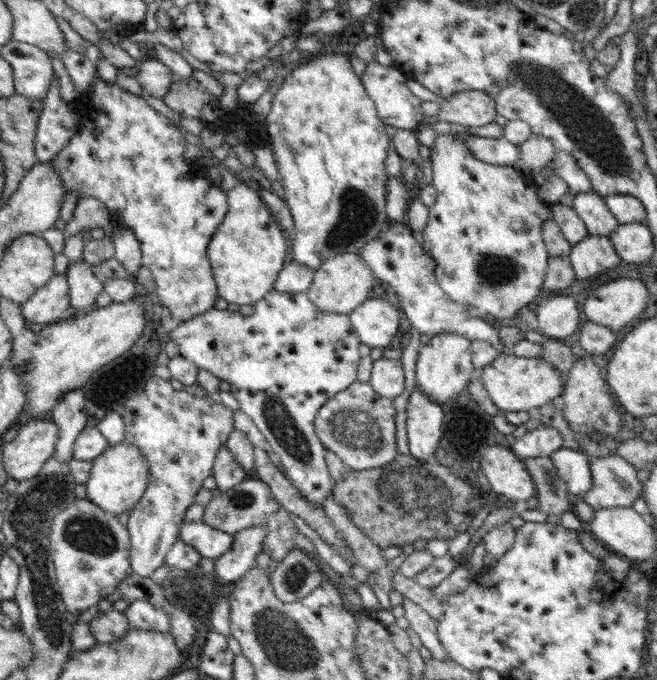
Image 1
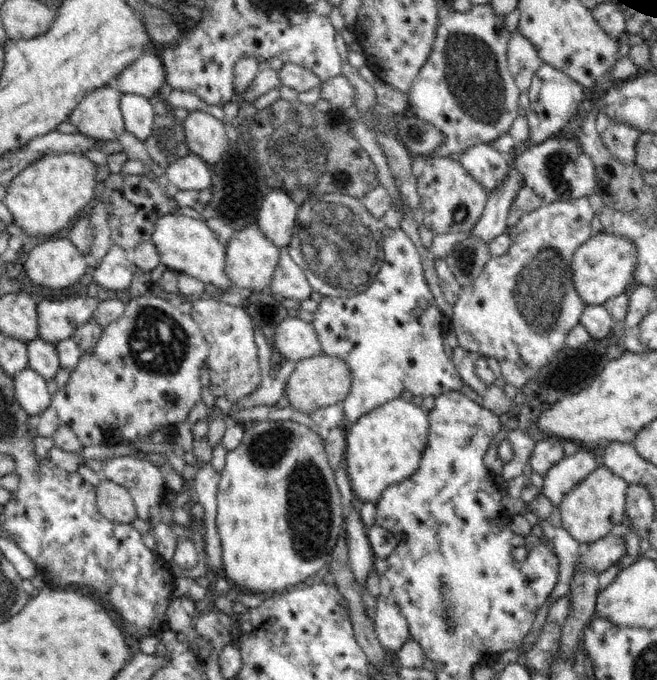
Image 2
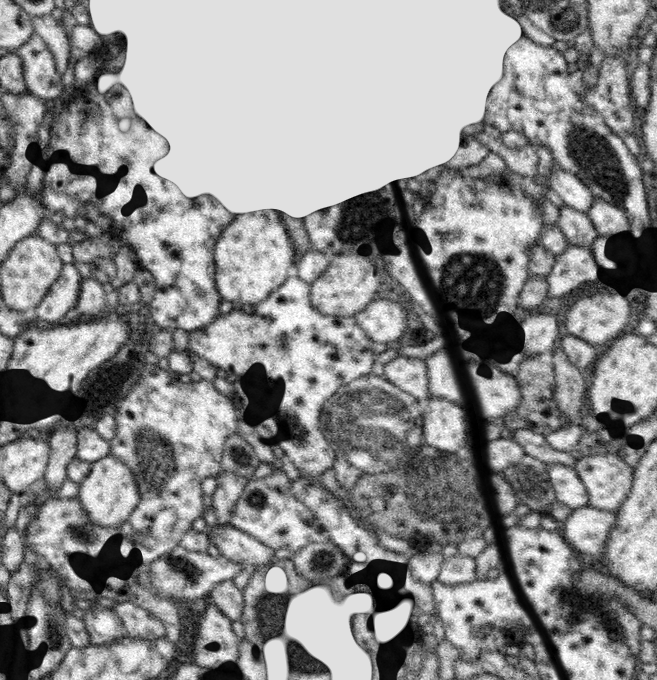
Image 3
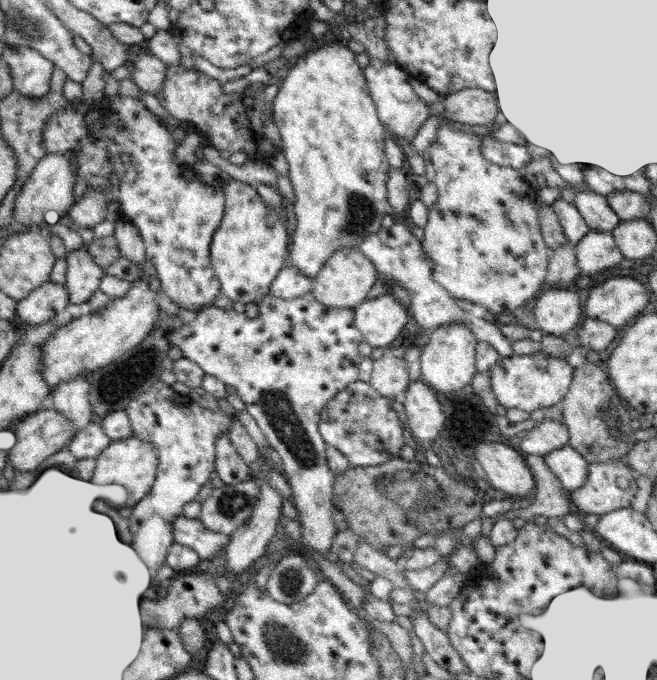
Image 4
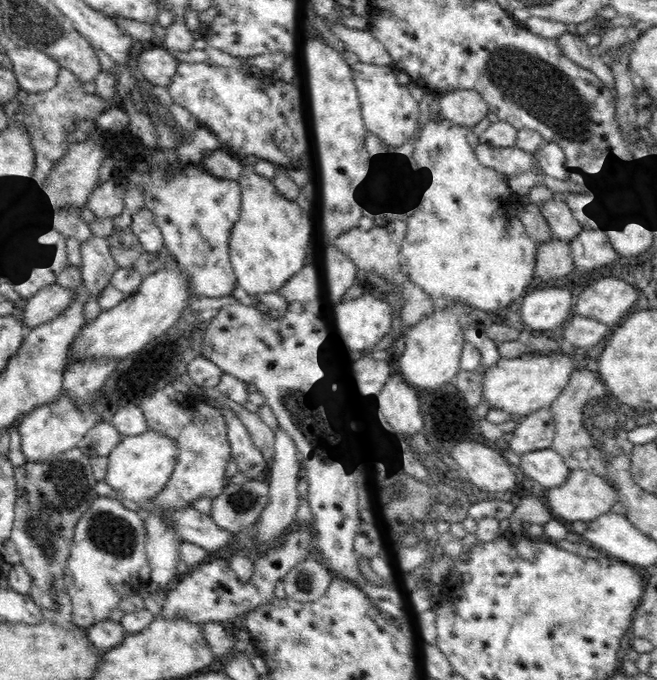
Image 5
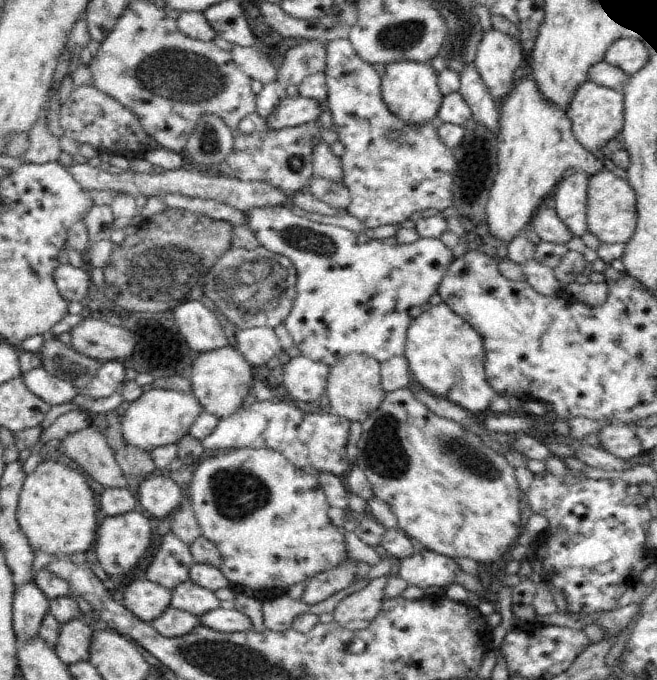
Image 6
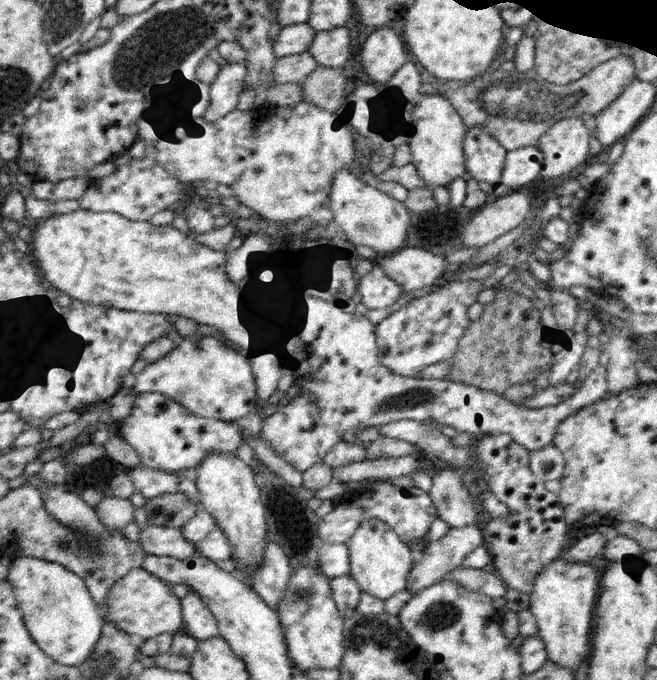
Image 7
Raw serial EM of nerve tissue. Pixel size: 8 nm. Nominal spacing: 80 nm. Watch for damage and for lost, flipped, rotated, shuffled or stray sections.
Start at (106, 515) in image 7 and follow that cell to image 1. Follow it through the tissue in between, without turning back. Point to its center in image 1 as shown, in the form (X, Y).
(90, 213)

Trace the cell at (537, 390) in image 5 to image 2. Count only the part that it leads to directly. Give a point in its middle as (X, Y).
(184, 243)

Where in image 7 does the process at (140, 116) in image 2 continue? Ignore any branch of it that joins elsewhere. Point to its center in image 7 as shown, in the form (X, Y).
(522, 166)

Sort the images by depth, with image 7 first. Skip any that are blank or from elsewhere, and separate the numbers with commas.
7, 5, 4, 1, 6, 3, 2

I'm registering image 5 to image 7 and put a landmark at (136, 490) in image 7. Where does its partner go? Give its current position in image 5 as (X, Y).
(138, 207)

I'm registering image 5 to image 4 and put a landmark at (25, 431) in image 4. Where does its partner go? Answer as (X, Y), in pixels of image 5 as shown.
(31, 430)

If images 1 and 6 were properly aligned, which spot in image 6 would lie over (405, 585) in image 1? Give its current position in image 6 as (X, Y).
(118, 193)

